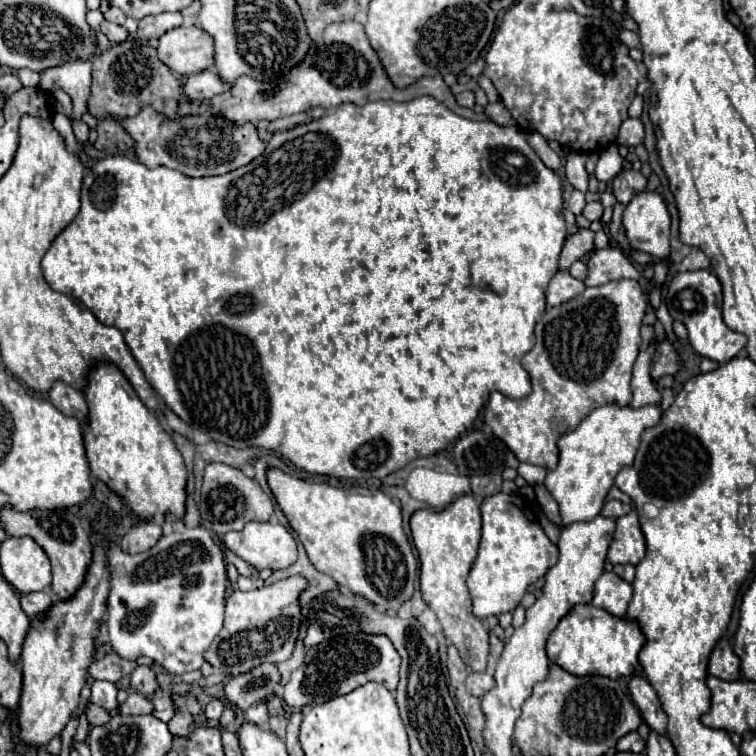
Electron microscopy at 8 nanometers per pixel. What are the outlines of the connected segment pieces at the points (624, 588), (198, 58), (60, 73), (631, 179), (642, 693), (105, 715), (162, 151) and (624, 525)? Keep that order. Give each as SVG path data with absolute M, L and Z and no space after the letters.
M602 573L594 583L592 605L606 609L616 617L624 617L632 599L632 585L616 573Z
M176 27L160 37L158 57L174 73L188 77L214 67L212 37L200 27Z
M74 61L74 63L64 63L60 67L46 69L42 75L40 89L46 91L46 83L52 83L52 87L64 89L72 97L72 115L70 119L80 121L82 113L88 109L88 97L90 97L90 71L92 71L92 61Z
M634 169L620 171L612 179L612 193L614 193L616 201L620 201L622 205L628 205L630 199L644 189L646 189L646 177L640 171L634 171Z
M634 677L630 681L630 693L634 703L638 705L644 721L648 723L648 727L660 735L666 735L666 715L662 713L660 701L656 697L656 691L652 689L652 685L646 679L638 679Z
M88 703L84 711L86 711L86 715L88 715L88 721L90 721L90 725L106 725L106 723L112 719L108 711L104 711L102 707L98 707L98 705L92 705L92 703Z
M150 105L144 107L134 117L120 119L124 131L134 139L130 153L146 167L170 167L188 177L206 177L206 175L224 175L232 169L248 165L264 149L264 141L258 137L254 123L236 125L222 115L206 111L202 115L176 115L174 119L156 113Z
M630 511L628 515L616 521L616 533L608 549L608 561L616 563L632 563L638 565L646 555L646 539L640 529L638 513Z

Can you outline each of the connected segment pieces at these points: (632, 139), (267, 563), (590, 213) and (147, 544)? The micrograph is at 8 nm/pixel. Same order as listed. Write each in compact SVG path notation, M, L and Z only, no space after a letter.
M626 119L622 125L620 125L620 131L618 131L618 137L616 137L616 143L618 145L624 145L624 147L636 147L638 143L642 143L644 139L644 127L640 123L640 119Z
M266 521L266 523L248 523L242 531L230 531L224 535L224 545L236 553L238 557L242 557L246 563L254 565L256 569L286 569L296 561L296 541L290 533L290 529L286 529L284 525L280 525L278 521Z
M596 201L596 203L586 203L582 215L588 219L588 221L598 221L602 217L602 205Z
M142 521L140 525L132 527L122 539L120 539L120 547L124 553L142 553L148 551L152 545L158 543L162 535L162 527L156 521Z

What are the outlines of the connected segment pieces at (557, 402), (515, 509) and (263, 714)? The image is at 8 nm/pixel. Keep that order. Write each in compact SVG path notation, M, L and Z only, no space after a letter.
M620 279L600 287L586 287L580 297L546 309L542 319L536 323L536 345L522 357L522 365L532 377L532 393L522 399L510 399L502 393L492 393L484 411L484 419L492 427L494 435L514 451L518 461L556 469L558 455L554 455L554 445L560 435L574 429L588 415L588 411L600 405L614 403L626 407L630 403L630 379L638 347L642 343L640 325L646 307L646 289L634 279Z
M496 493L492 497L486 497L482 501L482 541L478 549L478 557L470 569L468 575L468 591L474 605L474 615L484 619L488 615L500 615L506 611L514 611L520 599L524 597L526 589L558 561L558 547L546 537L544 529L536 521L534 513L528 507L520 507L514 503L514 499L506 493Z
M260 701L260 703L252 705L250 709L246 709L246 719L252 721L254 725L266 727L268 725L268 709L266 709L266 703Z

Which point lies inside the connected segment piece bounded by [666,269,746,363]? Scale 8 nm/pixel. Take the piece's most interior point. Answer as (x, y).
(694, 297)

